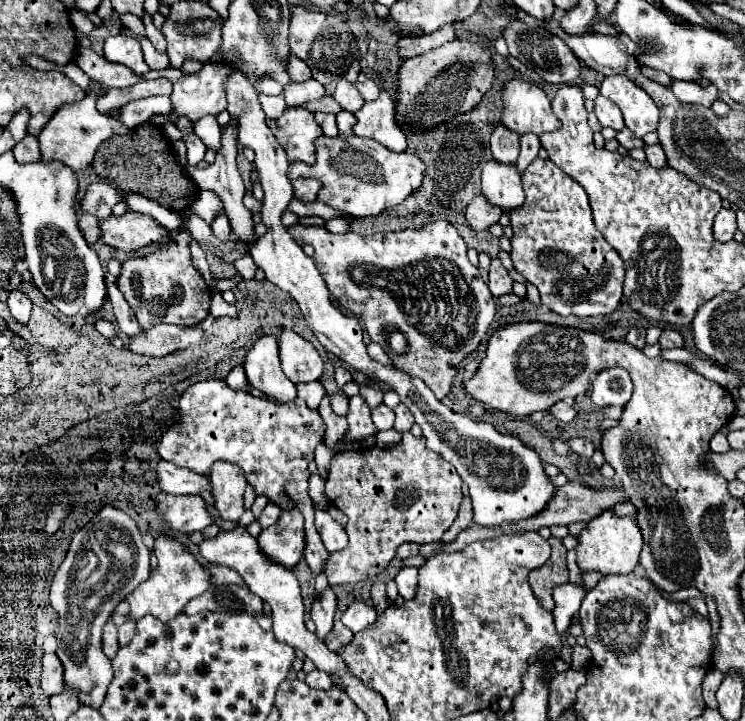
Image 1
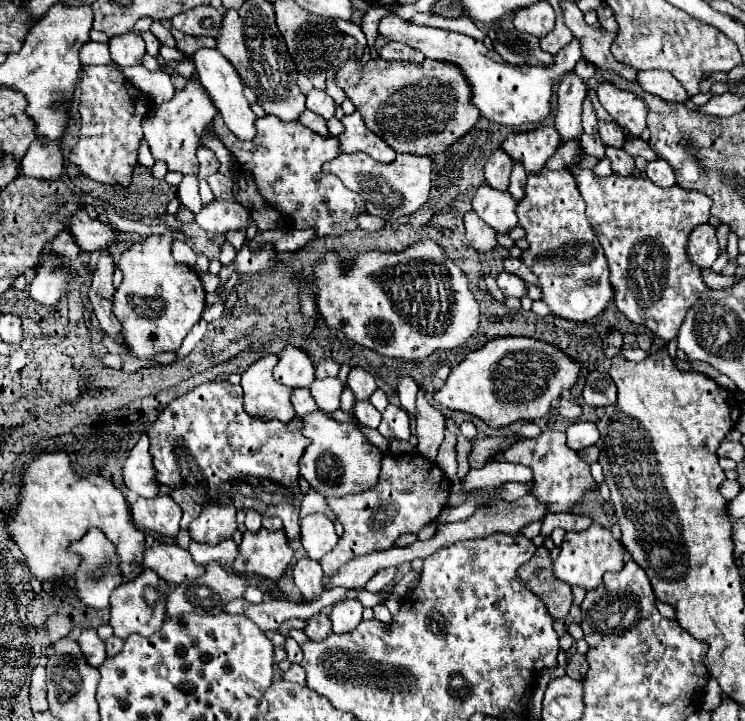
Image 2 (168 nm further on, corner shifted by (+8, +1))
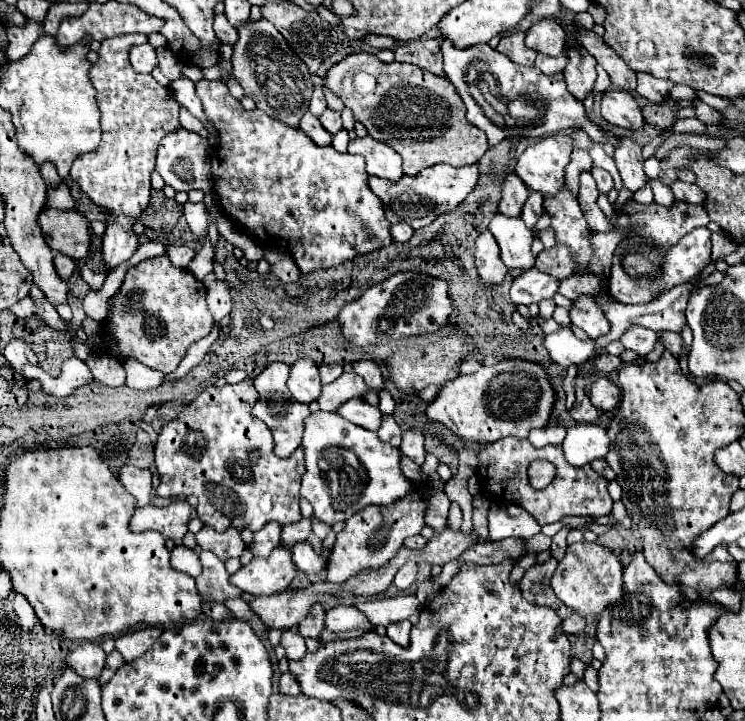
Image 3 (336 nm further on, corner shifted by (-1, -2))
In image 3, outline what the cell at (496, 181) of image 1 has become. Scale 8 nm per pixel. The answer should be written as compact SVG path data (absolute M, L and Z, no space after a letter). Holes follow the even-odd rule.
M495 213L489 223L489 231L497 239L501 259L509 269L531 269L535 265L535 255L531 253L533 235L525 227L521 217L507 217L503 213Z

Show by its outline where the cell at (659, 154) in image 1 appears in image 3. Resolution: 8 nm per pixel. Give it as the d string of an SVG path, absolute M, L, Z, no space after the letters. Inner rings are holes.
M673 181L669 185L669 189L673 191L675 199L681 199L681 201L689 201L689 203L697 203L701 205L705 195L701 195L701 189L695 187L695 183L683 183L683 181Z

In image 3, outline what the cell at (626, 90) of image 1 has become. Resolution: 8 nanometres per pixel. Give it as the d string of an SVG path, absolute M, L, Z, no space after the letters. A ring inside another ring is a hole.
M611 89L603 95L601 115L611 125L619 125L619 127L633 129L633 131L645 125L635 97L629 91L621 91L621 89Z

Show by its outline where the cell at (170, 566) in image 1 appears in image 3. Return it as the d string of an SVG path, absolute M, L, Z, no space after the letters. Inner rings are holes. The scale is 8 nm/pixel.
M147 627L147 629L137 629L131 633L125 633L123 637L119 637L117 643L117 651L125 657L125 661L133 661L137 657L141 657L145 651L151 649L151 645L161 637L163 629L159 627Z

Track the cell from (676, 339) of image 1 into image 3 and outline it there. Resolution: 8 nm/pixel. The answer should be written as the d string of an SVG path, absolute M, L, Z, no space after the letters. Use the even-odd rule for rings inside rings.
M631 327L623 333L621 343L639 355L647 355L653 351L653 347L657 343L657 333L651 329L645 329L645 327Z

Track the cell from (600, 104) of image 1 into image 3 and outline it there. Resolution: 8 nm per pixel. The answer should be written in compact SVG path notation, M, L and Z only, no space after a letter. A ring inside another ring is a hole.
M631 130L619 137L619 145L615 149L613 159L621 173L623 185L631 191L637 191L647 183L647 175L643 171L642 148L650 137L648 133Z

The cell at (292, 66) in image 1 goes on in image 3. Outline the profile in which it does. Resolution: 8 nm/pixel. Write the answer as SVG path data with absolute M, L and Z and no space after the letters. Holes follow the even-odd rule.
M315 87L315 91L313 91L313 97L311 97L311 103L309 103L309 111L313 113L313 115L321 115L321 111L327 107L327 103L325 103L325 95L323 95L323 91L321 91L321 87Z

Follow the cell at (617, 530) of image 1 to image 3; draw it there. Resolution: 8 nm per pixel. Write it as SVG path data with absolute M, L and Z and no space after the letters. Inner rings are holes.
M573 543L567 547L565 557L559 561L559 567L555 569L555 575L551 579L551 587L555 595L573 611L579 615L599 615L609 603L615 603L623 595L623 565L617 557L617 553L609 547L603 547L599 543Z

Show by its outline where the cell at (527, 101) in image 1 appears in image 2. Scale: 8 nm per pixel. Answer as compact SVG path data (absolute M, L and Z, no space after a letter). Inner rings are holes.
M540 126L526 134L512 134L502 144L502 150L520 162L526 174L536 174L546 166L546 160L558 150L560 134L552 126Z

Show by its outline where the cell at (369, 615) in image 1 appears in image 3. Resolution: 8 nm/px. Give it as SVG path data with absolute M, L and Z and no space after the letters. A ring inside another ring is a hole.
M335 605L335 607L329 607L327 609L327 617L325 617L325 625L333 633L355 631L355 629L361 629L361 631L373 629L373 623L367 619L367 615L361 613L353 605Z

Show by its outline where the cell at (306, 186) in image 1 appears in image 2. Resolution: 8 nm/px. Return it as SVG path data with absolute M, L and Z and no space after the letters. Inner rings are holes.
M216 114L212 120L214 132L234 156L234 160L244 168L264 198L264 202L276 210L280 216L286 216L296 230L314 228L316 238L342 236L346 232L358 230L356 218L366 212L364 200L352 190L348 190L340 178L322 172L322 164L334 160L342 154L338 138L322 138L296 122L282 122L276 116L264 116L256 122L254 140L238 140L222 122L222 116Z

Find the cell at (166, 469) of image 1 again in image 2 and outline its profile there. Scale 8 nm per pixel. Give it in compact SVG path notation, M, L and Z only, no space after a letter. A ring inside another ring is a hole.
M142 432L138 444L132 448L130 456L122 468L124 484L136 496L152 498L160 492L160 484L156 480L156 468L152 464L152 456L148 452L148 434Z

